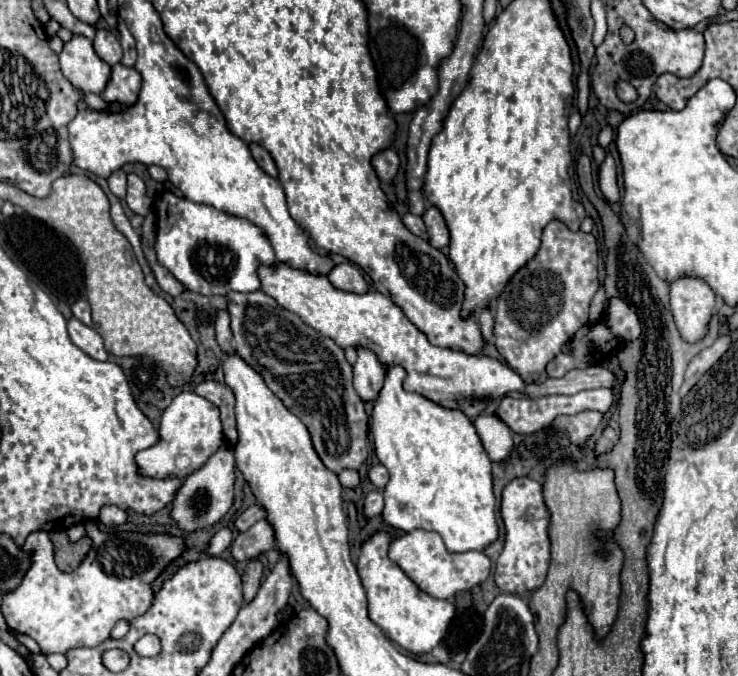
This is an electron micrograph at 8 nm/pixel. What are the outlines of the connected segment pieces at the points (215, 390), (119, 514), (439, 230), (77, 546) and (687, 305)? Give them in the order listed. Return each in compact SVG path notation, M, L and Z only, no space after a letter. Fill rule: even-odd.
M206 380L206 382L198 384L194 392L208 398L212 404L218 406L222 426L224 426L224 436L230 444L236 444L238 432L236 432L236 422L234 422L234 394L232 394L232 390L226 384L220 384L216 380L212 380L212 382Z
M104 506L100 510L100 522L106 524L106 526L120 526L128 520L128 514L122 510L122 508L116 508L116 506Z
M428 208L426 214L422 216L424 218L424 224L426 224L426 232L428 232L428 242L434 246L434 248L444 248L448 246L448 240L450 240L450 234L448 234L448 228L446 228L446 222L440 214L438 208Z
M52 532L50 534L54 544L54 558L62 572L72 572L88 554L90 538L80 538L78 542L70 542L66 532Z
M680 278L670 286L670 310L684 342L700 342L714 312L714 292L698 278Z

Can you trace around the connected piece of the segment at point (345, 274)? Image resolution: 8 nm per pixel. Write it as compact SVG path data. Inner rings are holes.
M338 264L328 280L338 288L338 290L344 290L344 292L354 292L354 294L366 294L368 292L368 284L360 272L360 268L356 264Z

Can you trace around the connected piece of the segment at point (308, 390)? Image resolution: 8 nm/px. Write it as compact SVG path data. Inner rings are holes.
M228 292L226 298L236 352L260 372L268 388L304 422L324 466L336 474L344 468L360 468L370 454L368 414L352 386L352 366L346 362L344 350L334 340L308 328L300 316L282 308L264 292Z

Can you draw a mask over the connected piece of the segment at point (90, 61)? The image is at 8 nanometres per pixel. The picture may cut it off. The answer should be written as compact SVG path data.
M74 34L60 52L60 66L64 76L82 92L100 94L110 78L110 66L94 52L92 40Z

